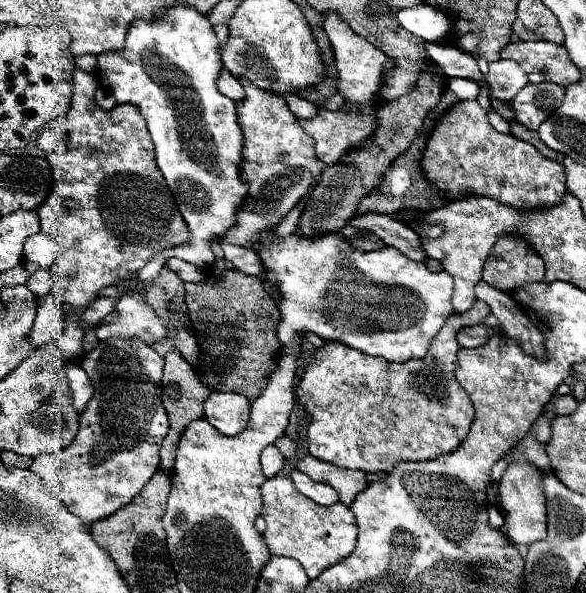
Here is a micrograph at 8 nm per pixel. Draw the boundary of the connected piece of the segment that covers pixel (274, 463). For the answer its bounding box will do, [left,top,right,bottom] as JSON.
[262,445,284,477]

